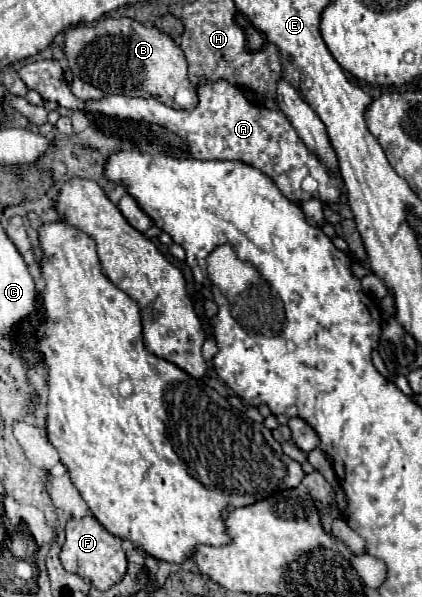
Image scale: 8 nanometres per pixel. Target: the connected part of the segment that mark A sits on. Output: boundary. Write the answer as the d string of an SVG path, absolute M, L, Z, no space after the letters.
M57 60L31 62L19 68L21 80L29 90L37 90L43 100L57 102L59 106L71 110L91 110L117 118L147 120L151 124L165 126L167 130L181 136L189 152L199 160L241 160L261 172L265 172L277 188L291 200L301 204L303 200L317 198L325 204L337 202L343 190L339 176L331 176L319 158L307 150L307 146L297 136L291 122L283 116L281 110L269 110L263 106L253 106L239 88L231 86L225 80L199 86L199 104L195 110L175 110L161 104L155 98L133 98L133 96L105 96L97 102L81 102L67 90L67 82L61 76L61 66Z

